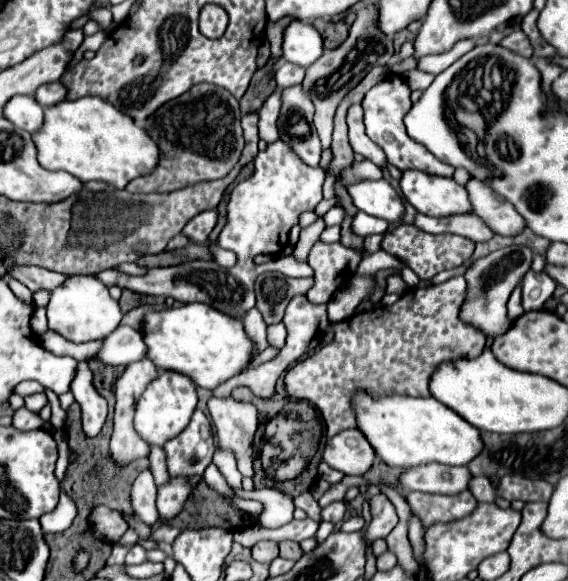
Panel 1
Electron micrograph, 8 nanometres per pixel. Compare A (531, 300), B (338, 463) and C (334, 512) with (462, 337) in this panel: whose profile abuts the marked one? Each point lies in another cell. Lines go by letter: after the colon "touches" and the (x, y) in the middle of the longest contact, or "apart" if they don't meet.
A: apart
B: touches (341, 431)
C: apart

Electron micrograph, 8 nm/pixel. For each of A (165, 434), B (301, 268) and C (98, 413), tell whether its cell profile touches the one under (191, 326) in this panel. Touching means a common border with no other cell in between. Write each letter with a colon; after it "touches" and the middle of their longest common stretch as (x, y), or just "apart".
A: touches (181, 373)
B: touches (214, 307)
C: apart

